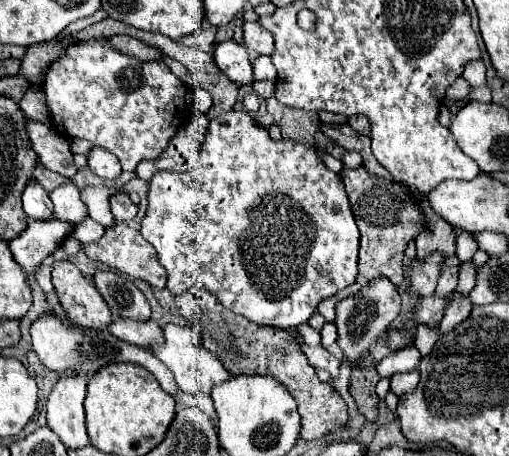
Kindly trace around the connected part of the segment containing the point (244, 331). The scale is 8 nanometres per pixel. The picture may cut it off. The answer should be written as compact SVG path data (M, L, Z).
M189 290L183 296L175 296L175 306L179 314L199 332L203 346L207 346L215 356L219 356L223 360L223 366L231 374L239 376L267 372L279 382L283 382L285 388L289 388L289 392L299 404L301 436L305 440L317 440L327 432L339 430L347 422L347 406L343 398L331 384L323 384L317 378L317 372L309 366L293 330L267 328L251 320L239 318L237 314L231 314L223 304L219 304L219 300L215 300L209 292L195 294L193 290Z

